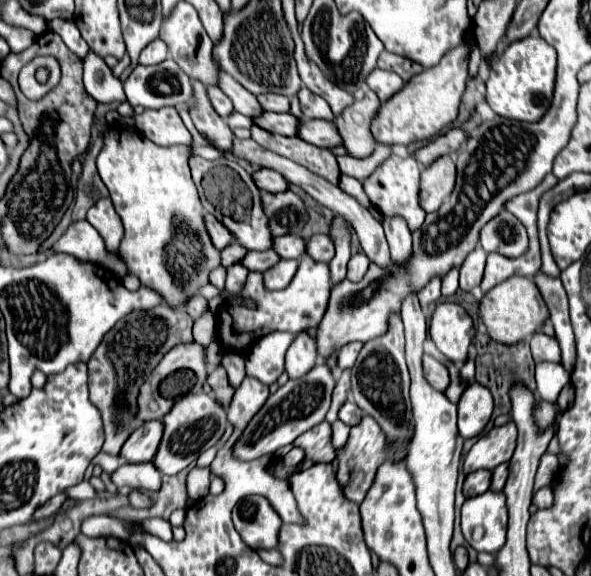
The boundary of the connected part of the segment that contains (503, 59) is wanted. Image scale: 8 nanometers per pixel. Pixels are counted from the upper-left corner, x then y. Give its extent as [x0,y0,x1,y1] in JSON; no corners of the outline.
[486,37,556,121]

